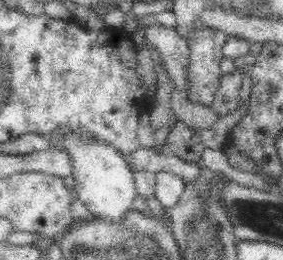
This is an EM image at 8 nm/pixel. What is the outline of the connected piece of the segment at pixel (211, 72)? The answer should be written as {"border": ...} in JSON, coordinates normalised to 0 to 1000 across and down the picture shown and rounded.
{"border":[[[721,104],[661,146],[668,173],[668,362],[661,381],[689,400],[746,408],[781,331],[792,281],[774,246],[788,231],[788,177],[806,138],[788,123]]]}

